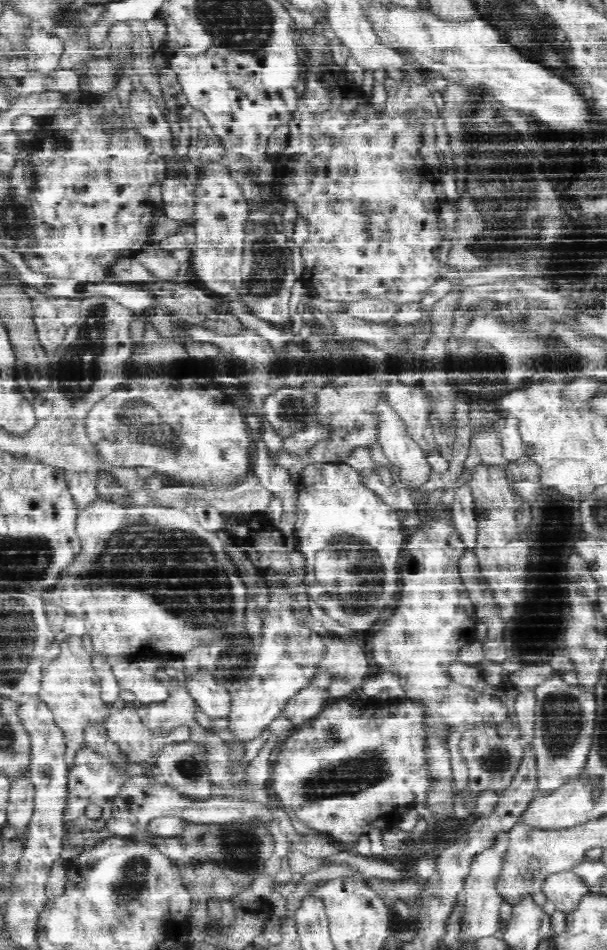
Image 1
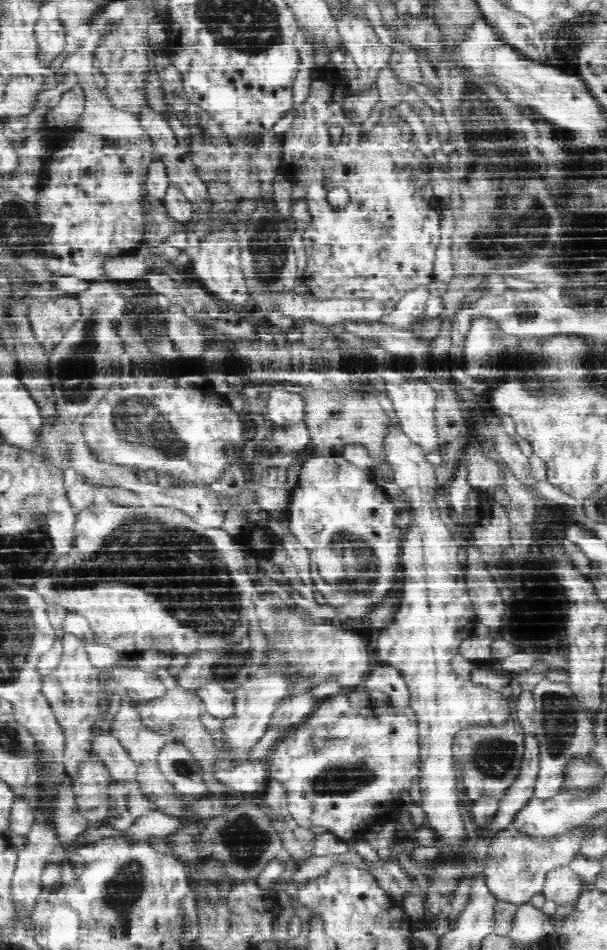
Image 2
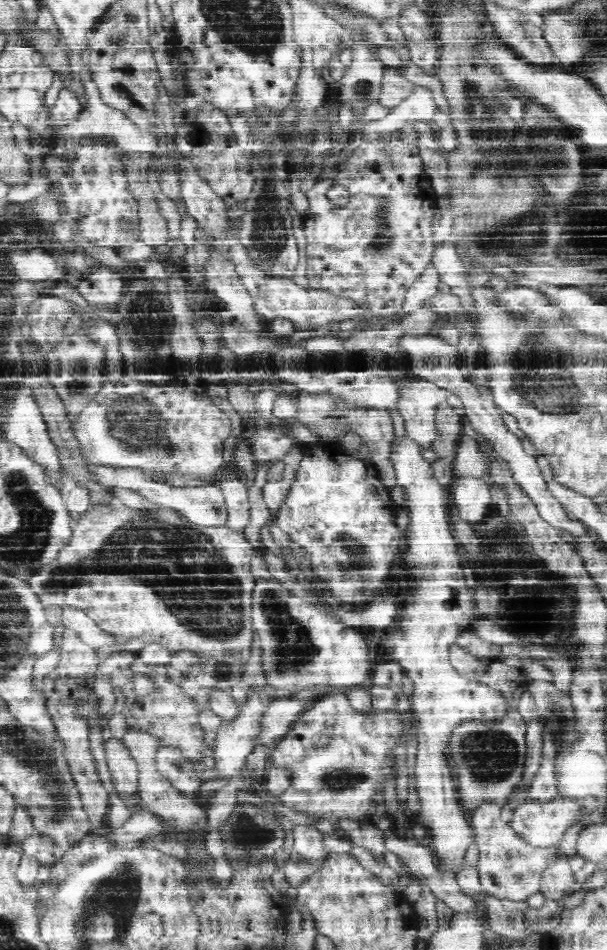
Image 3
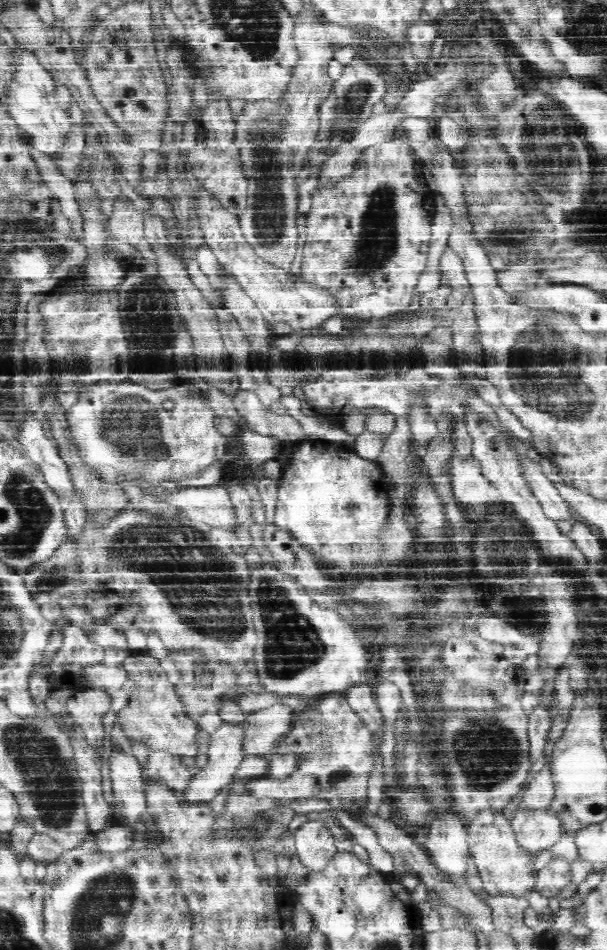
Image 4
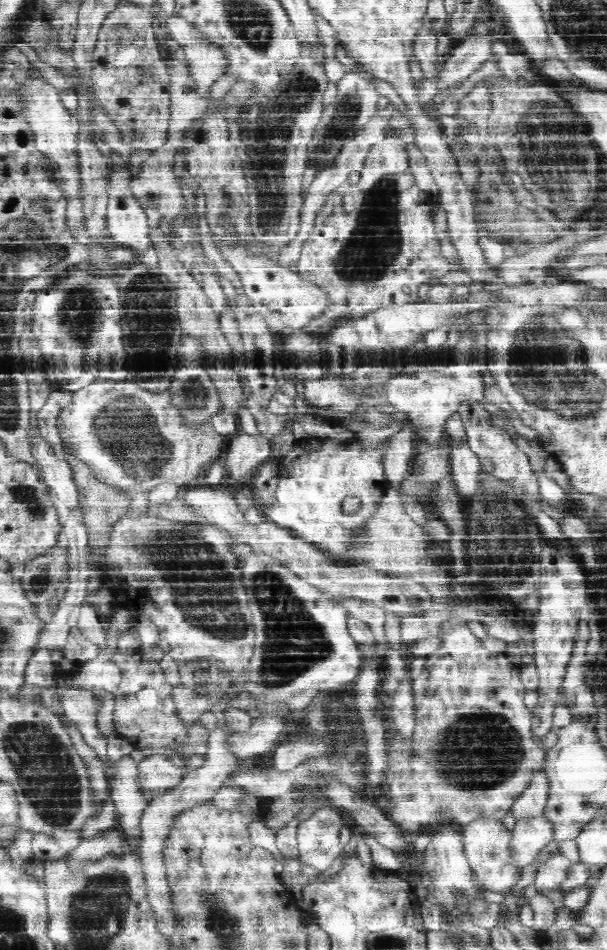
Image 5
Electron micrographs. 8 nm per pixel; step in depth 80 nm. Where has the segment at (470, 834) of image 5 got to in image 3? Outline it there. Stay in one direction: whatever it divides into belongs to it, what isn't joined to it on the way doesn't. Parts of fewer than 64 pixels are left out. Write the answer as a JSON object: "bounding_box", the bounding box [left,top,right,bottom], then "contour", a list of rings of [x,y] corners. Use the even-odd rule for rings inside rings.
{"bounding_box":[467,804,558,900],"contour":[[[483,804],[467,816],[479,854],[476,866],[479,881],[488,894],[512,900],[527,900],[530,894],[539,892],[540,874],[558,854],[556,847],[529,847],[520,840],[518,833],[511,827],[510,819],[502,811],[503,808],[496,804]]]}

